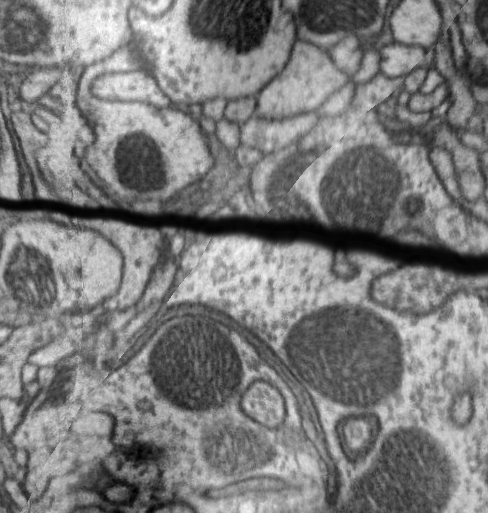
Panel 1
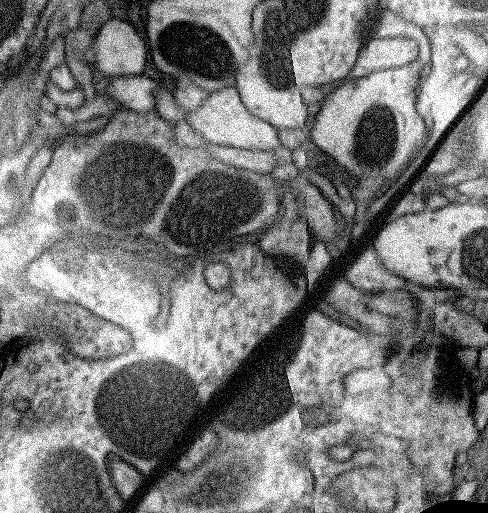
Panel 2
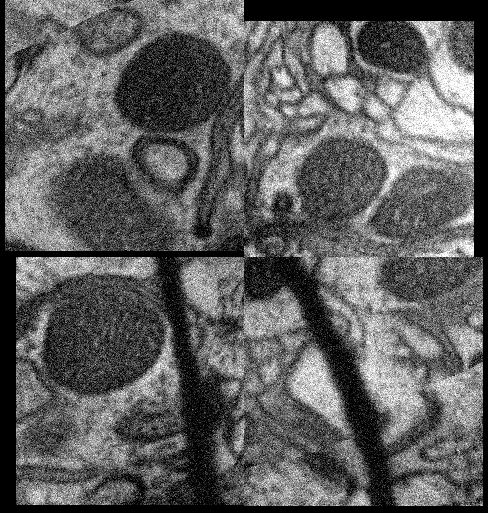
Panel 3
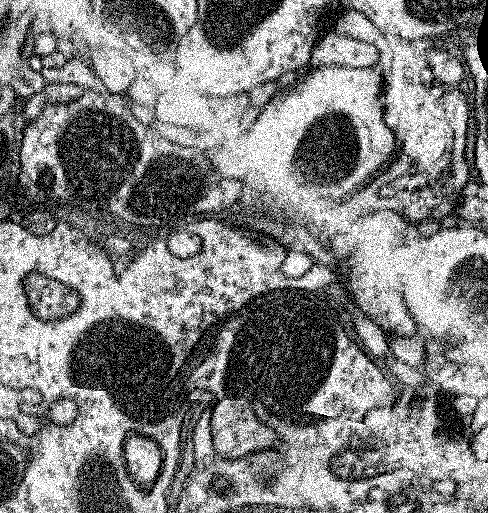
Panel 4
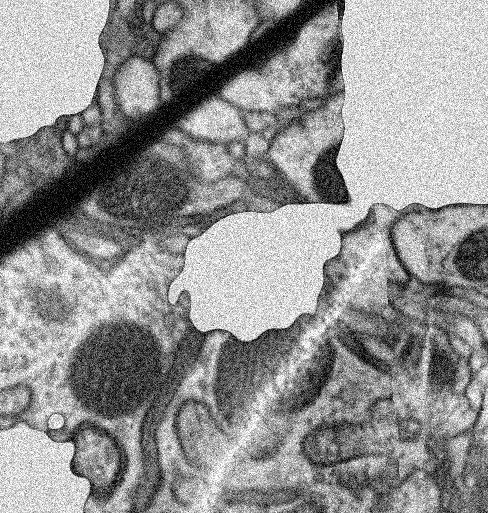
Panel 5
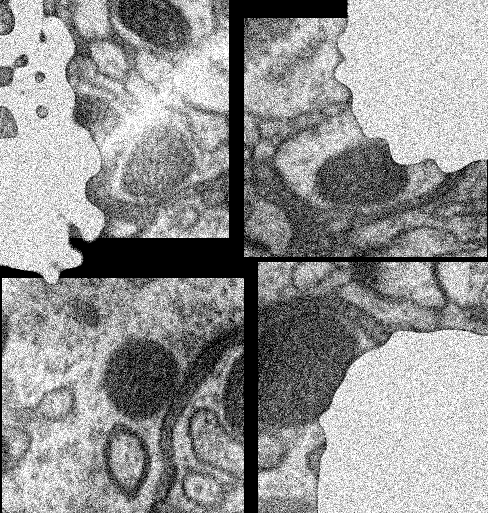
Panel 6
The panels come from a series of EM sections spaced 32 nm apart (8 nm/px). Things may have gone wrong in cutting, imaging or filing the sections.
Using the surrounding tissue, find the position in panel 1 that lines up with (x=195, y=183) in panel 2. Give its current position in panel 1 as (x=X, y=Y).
(x=300, y=206)

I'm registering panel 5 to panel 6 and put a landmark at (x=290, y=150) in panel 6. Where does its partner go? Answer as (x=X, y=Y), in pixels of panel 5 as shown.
(x=284, y=145)

